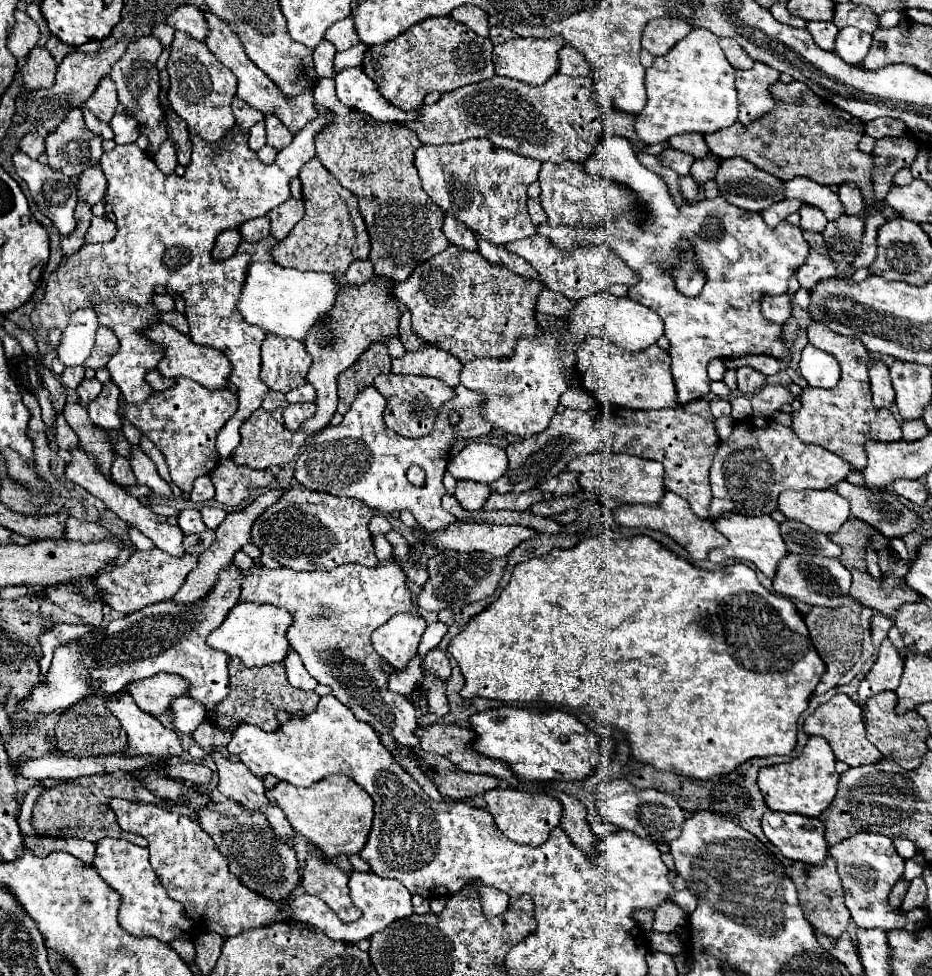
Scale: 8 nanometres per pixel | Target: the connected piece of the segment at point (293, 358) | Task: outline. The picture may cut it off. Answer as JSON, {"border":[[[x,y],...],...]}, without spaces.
{"border":[[[266,335],[262,343],[260,379],[280,393],[288,393],[306,383],[306,373],[312,365],[302,341]]]}

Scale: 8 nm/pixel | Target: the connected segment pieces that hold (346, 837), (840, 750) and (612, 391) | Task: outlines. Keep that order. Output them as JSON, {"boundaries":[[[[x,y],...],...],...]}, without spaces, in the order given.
{"boundaries":[[[[344,775],[326,777],[318,783],[312,783],[310,787],[296,787],[280,781],[274,789],[266,791],[266,797],[272,805],[284,811],[296,833],[304,835],[330,859],[338,855],[356,855],[368,841],[374,815],[372,799],[362,787],[358,787],[352,779],[346,779]]],[[[834,695],[828,703],[822,703],[806,721],[804,721],[804,731],[808,735],[820,735],[824,737],[836,759],[844,761],[850,767],[858,767],[862,763],[876,763],[882,759],[882,753],[866,739],[866,729],[864,729],[864,717],[860,705],[848,697],[848,695]]],[[[588,337],[576,349],[576,371],[582,389],[596,401],[614,403],[624,409],[682,407],[678,403],[676,385],[670,373],[668,351],[658,345],[630,353],[614,343],[604,343],[602,337]]]]}

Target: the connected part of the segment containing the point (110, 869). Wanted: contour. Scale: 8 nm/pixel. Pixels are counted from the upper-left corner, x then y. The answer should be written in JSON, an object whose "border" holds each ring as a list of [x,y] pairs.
{"border":[[[104,837],[96,843],[96,855],[92,865],[98,869],[102,879],[122,895],[118,921],[130,935],[136,935],[136,937],[152,935],[164,943],[170,943],[182,937],[184,939],[192,937],[194,921],[186,915],[182,903],[170,899],[162,889],[162,885],[158,883],[158,877],[150,867],[146,847],[138,847],[126,839]]]}

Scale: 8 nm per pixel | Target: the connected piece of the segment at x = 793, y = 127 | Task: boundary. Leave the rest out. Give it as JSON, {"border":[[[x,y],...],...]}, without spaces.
{"border":[[[792,81],[788,85],[776,83],[774,101],[774,109],[750,127],[734,123],[728,129],[706,135],[704,139],[710,153],[720,159],[738,155],[782,181],[802,175],[820,185],[856,183],[864,197],[864,213],[872,211],[876,207],[872,179],[876,167],[874,155],[866,155],[858,149],[858,141],[864,135],[864,123],[832,103],[818,99],[818,95],[800,81]]]}

